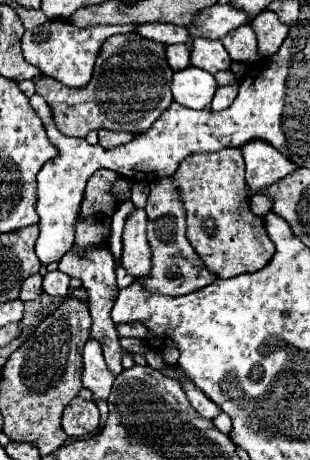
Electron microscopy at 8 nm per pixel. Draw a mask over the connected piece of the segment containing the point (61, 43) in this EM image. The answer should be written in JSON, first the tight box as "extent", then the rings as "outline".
{"extent":[22,20,138,88],"outline":[[[48,20],[34,30],[26,30],[22,36],[22,52],[26,62],[40,68],[44,76],[52,76],[54,80],[62,82],[70,88],[84,88],[92,78],[92,68],[96,54],[104,42],[112,34],[120,32],[136,32],[138,24],[122,24],[122,26],[90,26],[90,28],[76,28],[68,20]]]}

